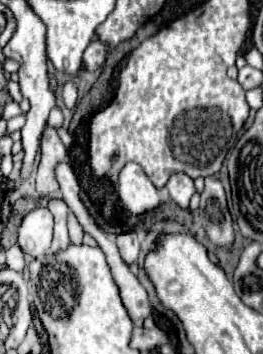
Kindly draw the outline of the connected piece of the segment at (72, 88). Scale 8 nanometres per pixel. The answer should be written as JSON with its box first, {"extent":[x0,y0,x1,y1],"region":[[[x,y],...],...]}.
{"extent":[63,82,79,108],"region":[[[65,82],[65,84],[63,84],[63,102],[65,102],[65,106],[67,106],[67,108],[75,108],[77,98],[79,98],[77,84],[75,84],[75,82]]]}

